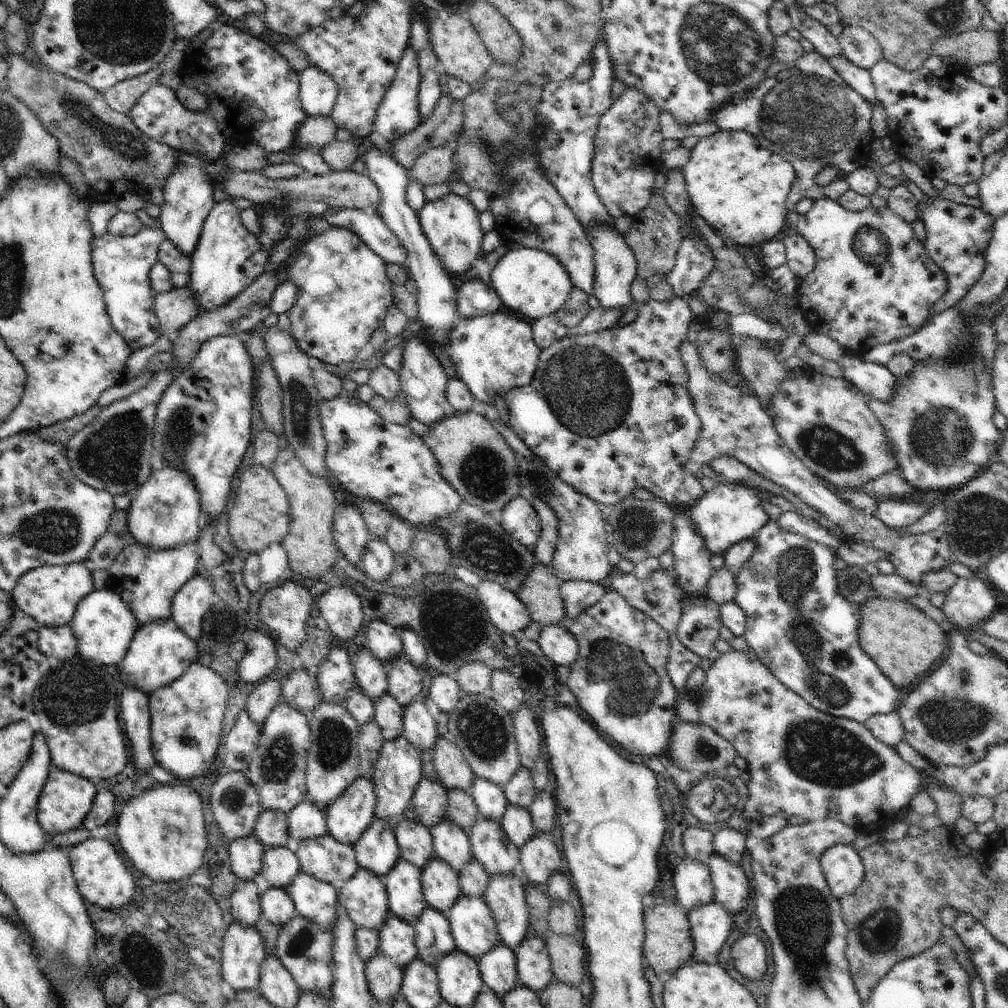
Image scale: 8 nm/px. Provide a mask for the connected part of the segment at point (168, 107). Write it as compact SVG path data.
M224 25L204 42L201 49L195 50L194 54L185 58L180 74L185 86L207 96L209 110L204 113L187 110L177 100L176 91L158 83L136 102L128 115L136 128L147 138L170 146L172 149L198 153L210 167L216 158L225 154L223 148L228 146L228 142L234 147L254 140L268 153L293 150L295 135L308 115L303 110L299 96L301 86L299 74L290 68L289 63L274 48L246 30Z

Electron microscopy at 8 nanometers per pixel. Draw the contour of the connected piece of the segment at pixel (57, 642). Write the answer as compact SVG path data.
M68 625L43 627L39 633L38 647L46 656L55 656L63 661L77 656L77 639Z

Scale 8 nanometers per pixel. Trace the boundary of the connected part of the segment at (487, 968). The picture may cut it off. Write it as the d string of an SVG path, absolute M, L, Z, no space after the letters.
M504 944L479 960L479 972L484 987L500 998L519 986L515 953Z

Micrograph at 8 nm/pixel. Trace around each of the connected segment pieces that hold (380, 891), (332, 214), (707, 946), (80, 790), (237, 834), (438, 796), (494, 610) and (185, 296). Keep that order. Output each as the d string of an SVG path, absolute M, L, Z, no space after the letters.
M359 869L348 882L338 887L339 907L347 913L356 929L380 931L391 915L389 897L384 884L384 878L378 877L370 870Z
M329 207L322 217L334 227L345 227L357 233L387 264L406 264L407 252L378 213L370 215L363 209Z
M714 900L687 913L695 945L692 961L706 963L710 954L718 954L732 930L732 916L722 903Z
M57 767L50 770L37 801L37 820L40 827L46 833L55 834L55 836L77 830L92 809L98 790L91 780L87 780L85 777Z
M230 771L224 774L210 790L210 809L220 833L230 842L247 838L254 833L256 822L264 808L260 805L258 792L251 786L246 772Z
M422 778L411 804L414 805L417 820L423 826L432 828L446 817L449 806L447 792L438 782Z
M483 580L476 588L478 601L486 608L490 623L509 635L525 630L531 619L516 595L493 581Z
M188 287L161 293L155 297L155 314L159 332L174 342L177 333L199 314L201 307Z

